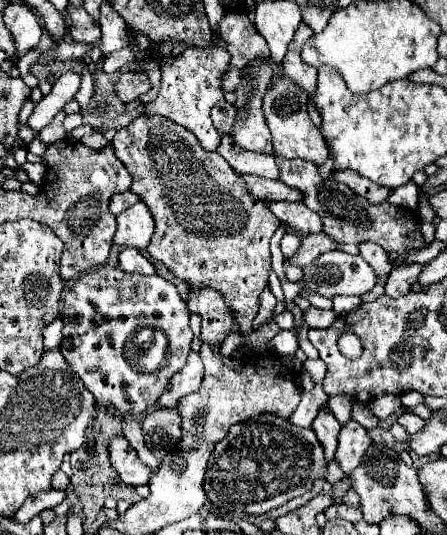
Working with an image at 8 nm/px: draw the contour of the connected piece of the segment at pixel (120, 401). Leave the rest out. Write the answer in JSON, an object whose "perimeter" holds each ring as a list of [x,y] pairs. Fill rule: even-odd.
{"perimeter":[[[95,267],[61,293],[61,321],[63,341],[59,349],[69,369],[79,375],[97,405],[111,405],[123,417],[147,415],[173,373],[185,365],[191,351],[189,309],[177,287],[159,275],[125,273],[119,267]],[[141,327],[161,329],[169,337],[169,363],[165,367],[153,372],[132,367],[135,363],[127,358],[127,352]]]}

